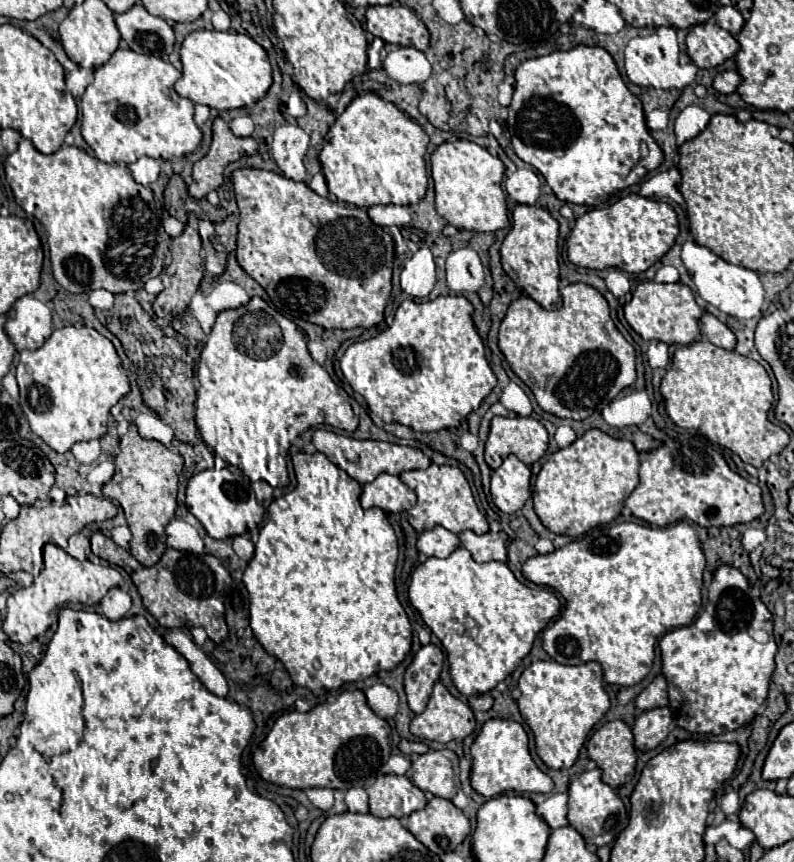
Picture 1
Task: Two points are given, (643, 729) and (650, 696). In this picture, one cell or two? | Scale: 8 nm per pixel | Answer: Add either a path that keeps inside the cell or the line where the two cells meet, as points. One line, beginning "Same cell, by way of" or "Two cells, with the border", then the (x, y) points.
Two cells, with the border (637, 713), (651, 711), (651, 709), (658, 709), (659, 707), (668, 706)

